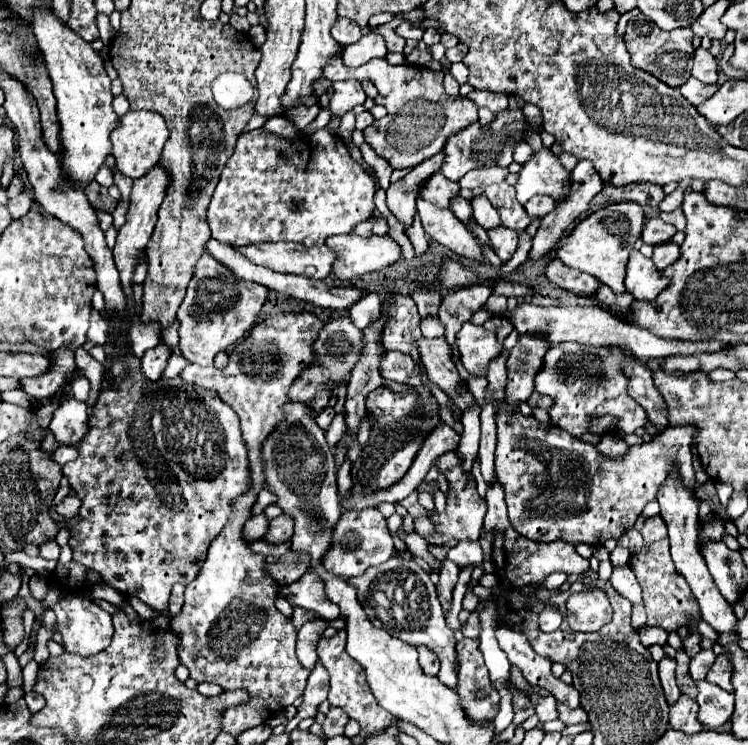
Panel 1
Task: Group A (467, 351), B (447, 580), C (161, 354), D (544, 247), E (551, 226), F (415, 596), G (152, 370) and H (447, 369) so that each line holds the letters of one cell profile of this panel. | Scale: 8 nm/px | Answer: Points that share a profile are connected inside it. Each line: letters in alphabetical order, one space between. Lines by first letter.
A
B
C G
D E
F
H

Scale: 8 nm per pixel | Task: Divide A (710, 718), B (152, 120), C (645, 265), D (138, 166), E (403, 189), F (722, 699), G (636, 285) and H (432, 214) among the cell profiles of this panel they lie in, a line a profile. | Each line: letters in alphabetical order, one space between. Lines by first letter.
A F
B D
C G
E
H

